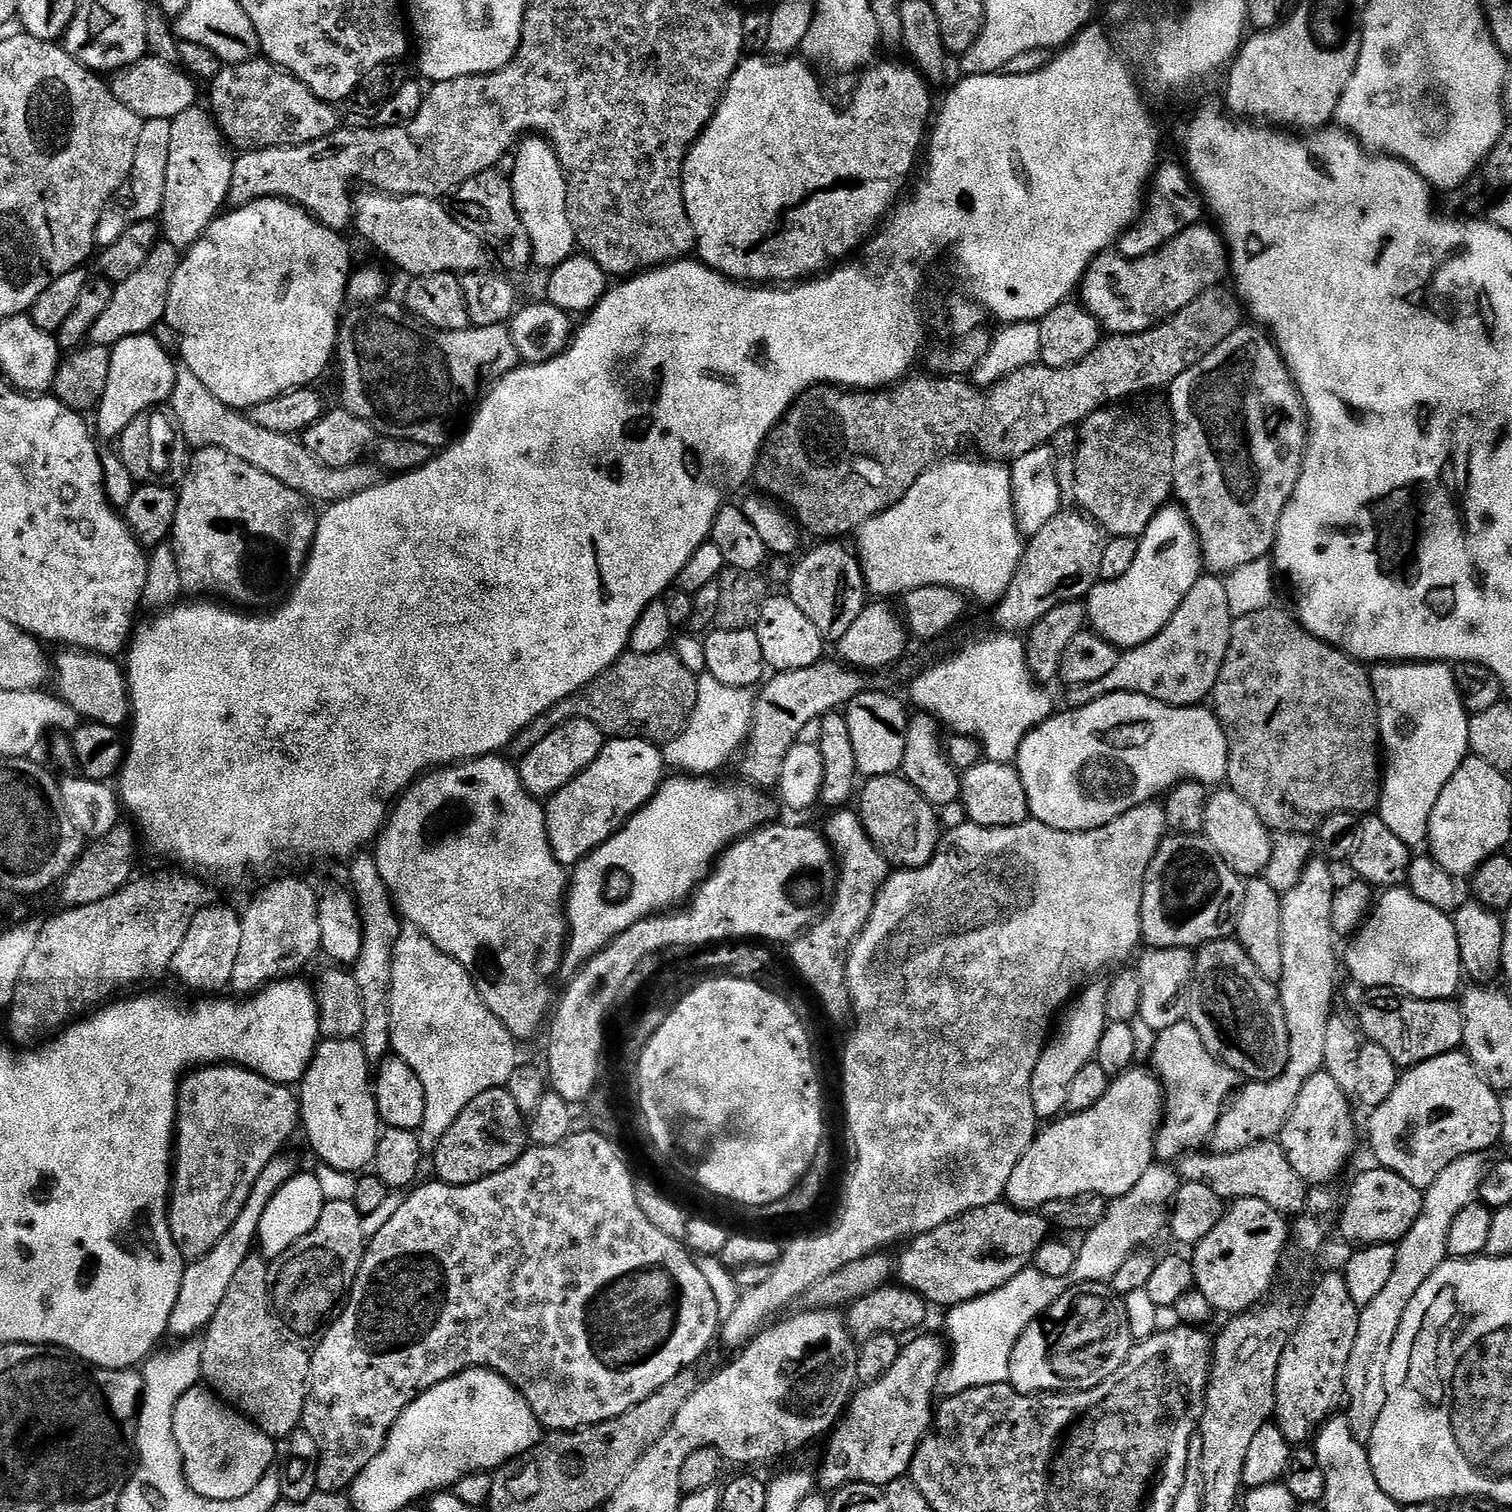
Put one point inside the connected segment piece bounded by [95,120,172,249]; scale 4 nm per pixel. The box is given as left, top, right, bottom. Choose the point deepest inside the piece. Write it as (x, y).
(141, 198)

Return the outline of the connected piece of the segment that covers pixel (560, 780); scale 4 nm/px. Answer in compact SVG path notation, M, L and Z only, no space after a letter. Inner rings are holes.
M571 720L558 726L534 750L530 750L519 761L520 780L528 793L537 798L547 798L562 790L582 770L589 768L598 758L606 743L606 733L589 720Z

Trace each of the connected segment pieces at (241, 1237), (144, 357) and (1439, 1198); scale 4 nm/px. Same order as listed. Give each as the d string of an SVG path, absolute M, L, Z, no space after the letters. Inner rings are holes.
M281 1154L270 1162L270 1166L266 1166L266 1170L260 1175L250 1194L248 1204L242 1206L242 1214L238 1214L238 1222L234 1222L234 1226L230 1226L226 1234L222 1234L218 1246L214 1246L210 1254L191 1261L185 1267L182 1290L178 1292L178 1302L174 1302L174 1314L170 1314L167 1330L169 1337L196 1338L196 1335L199 1337L211 1324L214 1314L218 1314L218 1306L222 1306L222 1298L226 1298L226 1290L230 1290L230 1282L234 1282L234 1274L238 1274L242 1262L246 1262L246 1258L253 1255L257 1247L260 1223L262 1214L266 1214L266 1205L273 1194L288 1181L293 1171L292 1164L286 1157L287 1155Z
M152 334L131 336L122 338L122 342L112 345L110 378L106 382L106 394L100 407L94 412L94 428L101 441L115 441L124 435L126 426L130 426L134 418L171 401L178 364L177 361L172 361L171 354L154 337Z
M1479 1152L1458 1158L1458 1162L1450 1162L1438 1178L1424 1192L1424 1205L1410 1230L1396 1244L1396 1265L1394 1274L1390 1274L1390 1282L1386 1282L1378 1298L1374 1298L1366 1307L1360 1309L1360 1321L1358 1322L1358 1338L1354 1338L1354 1346L1350 1350L1350 1362L1348 1363L1348 1383L1346 1385L1346 1415L1348 1423L1352 1426L1352 1432L1358 1440L1369 1441L1372 1431L1378 1422L1378 1414L1382 1414L1382 1406L1386 1406L1386 1358L1390 1358L1390 1346L1394 1346L1394 1334L1398 1334L1398 1326L1402 1326L1402 1314L1406 1314L1406 1306L1418 1290L1422 1290L1422 1282L1438 1270L1438 1266L1449 1259L1448 1235L1454 1218L1467 1204L1477 1199L1480 1181L1483 1180L1486 1171L1485 1157Z

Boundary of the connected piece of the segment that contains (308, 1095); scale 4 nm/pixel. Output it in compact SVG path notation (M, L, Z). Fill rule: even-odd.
M324 1038L316 1045L316 1054L312 1063L304 1072L303 1080L298 1084L300 1118L302 1132L308 1135L312 1148L321 1157L323 1163L334 1166L336 1170L359 1173L376 1159L376 1147L380 1141L382 1121L376 1105L374 1091L374 1072L366 1058L366 1050L356 1038Z

